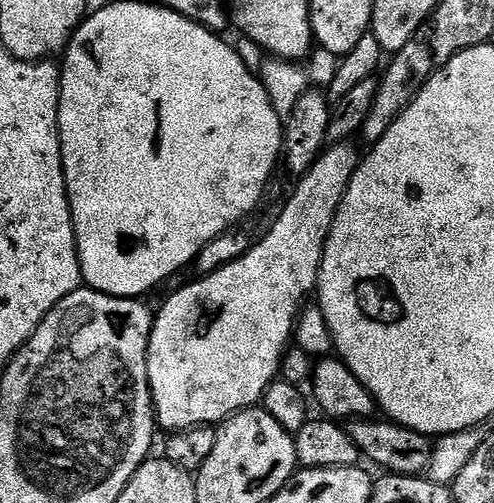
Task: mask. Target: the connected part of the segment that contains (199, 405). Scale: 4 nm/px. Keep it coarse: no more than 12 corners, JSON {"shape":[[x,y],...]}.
{"shape":[[335,143],[258,245],[156,310],[168,431],[278,380],[359,164]]}

